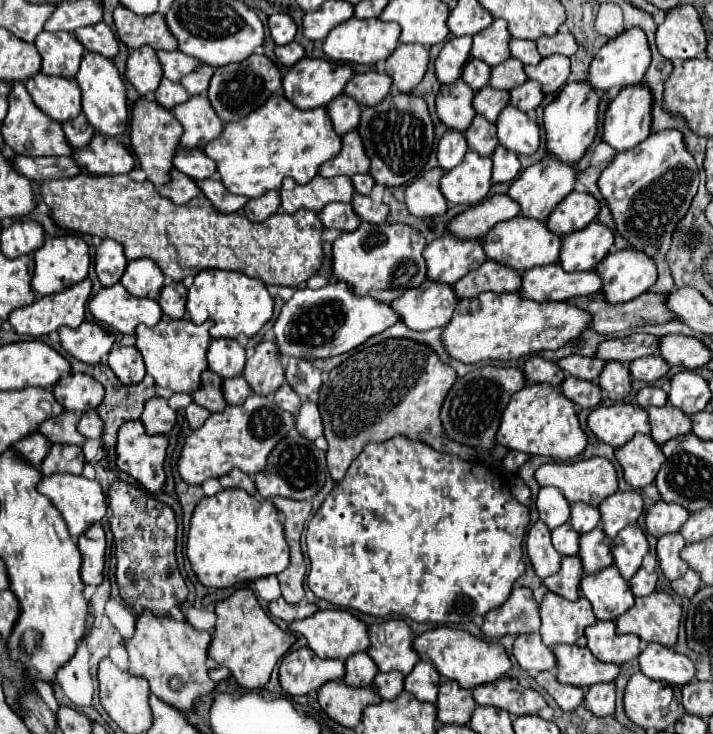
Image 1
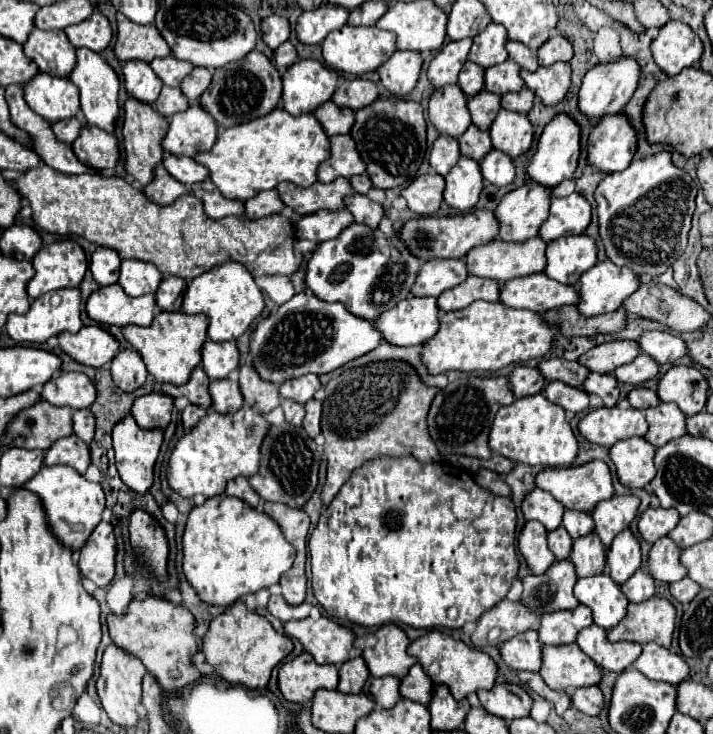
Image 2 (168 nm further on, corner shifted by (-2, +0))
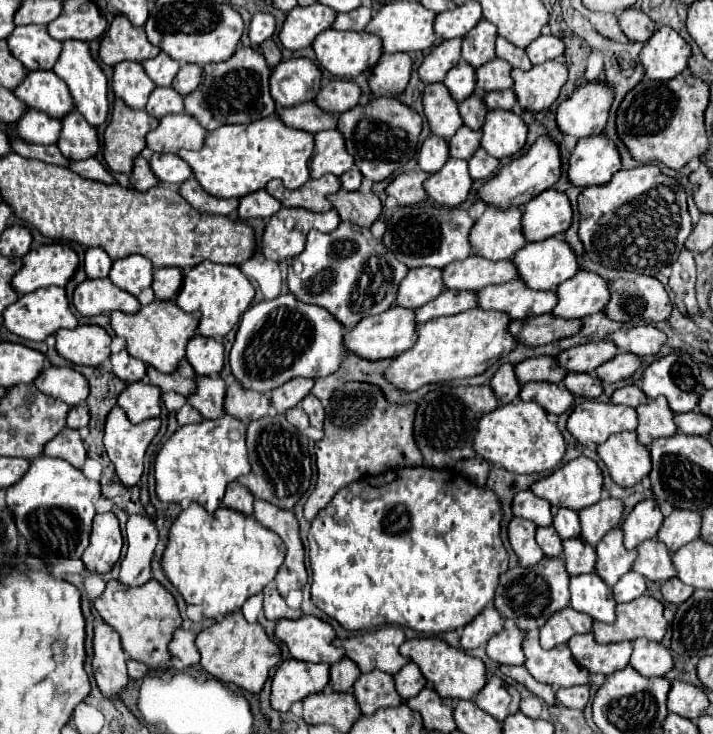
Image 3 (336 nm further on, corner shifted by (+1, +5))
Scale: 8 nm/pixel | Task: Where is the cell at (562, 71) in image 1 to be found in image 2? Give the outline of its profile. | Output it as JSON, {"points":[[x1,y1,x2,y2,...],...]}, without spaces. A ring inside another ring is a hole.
{"points":[[556,62,552,66,540,66,536,72,522,70,520,76,526,82,526,86,546,106,558,104,570,88,570,64,568,62]]}

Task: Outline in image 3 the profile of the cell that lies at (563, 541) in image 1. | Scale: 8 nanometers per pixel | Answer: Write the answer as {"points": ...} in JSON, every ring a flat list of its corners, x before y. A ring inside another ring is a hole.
{"points":[[539,527,535,539,537,539,539,547,543,549,545,557,557,557,557,555,561,555,563,545,561,545,561,539,557,537,557,531,553,527]]}

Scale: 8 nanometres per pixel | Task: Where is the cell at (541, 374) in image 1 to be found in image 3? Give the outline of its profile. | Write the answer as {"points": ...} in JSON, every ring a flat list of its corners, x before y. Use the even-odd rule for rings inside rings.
{"points":[[503,363,497,373,493,375,491,379,491,389,497,397,497,401,501,401,501,405,507,405,511,401,515,401,519,397,519,391,521,391,521,385,513,373,513,365,509,363]]}

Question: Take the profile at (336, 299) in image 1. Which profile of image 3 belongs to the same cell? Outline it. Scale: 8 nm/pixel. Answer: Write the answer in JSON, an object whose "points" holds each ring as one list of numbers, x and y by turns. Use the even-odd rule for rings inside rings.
{"points":[[291,293,255,303,245,311,239,323,235,343,229,353,231,373,243,389,257,393,269,393,295,377,327,377,337,371,345,357,345,349,341,349,343,333,343,325,337,325,325,309,305,305]]}

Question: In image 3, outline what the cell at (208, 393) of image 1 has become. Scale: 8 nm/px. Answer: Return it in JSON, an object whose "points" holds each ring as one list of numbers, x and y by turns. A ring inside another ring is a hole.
{"points":[[181,359,177,369,173,373,169,373,169,375,159,373,151,365,147,365,147,377,161,391,175,391,175,393,181,393,181,395,187,397,195,389,195,373,193,373,193,367,185,359]]}

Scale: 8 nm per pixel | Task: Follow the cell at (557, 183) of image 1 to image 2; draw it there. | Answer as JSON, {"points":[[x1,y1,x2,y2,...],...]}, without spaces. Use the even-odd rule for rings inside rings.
{"points":[[526,182,524,186,506,192,496,208,500,238,508,242,524,242,538,236,540,226,548,218,550,198,552,188,536,182]]}

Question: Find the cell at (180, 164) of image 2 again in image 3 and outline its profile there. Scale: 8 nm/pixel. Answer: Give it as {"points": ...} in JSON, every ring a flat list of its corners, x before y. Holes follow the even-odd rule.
{"points":[[153,153,149,159,149,165,151,165,153,175,161,183,181,185,183,181,187,181,191,177,185,161,181,161,181,157,171,155,171,153]]}

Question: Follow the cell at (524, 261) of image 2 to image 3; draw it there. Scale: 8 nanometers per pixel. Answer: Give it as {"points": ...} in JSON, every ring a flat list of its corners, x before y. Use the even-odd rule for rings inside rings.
{"points":[[467,257,443,269,443,285,453,291,477,291,487,285,513,281,513,265,509,261,481,261,481,257]]}

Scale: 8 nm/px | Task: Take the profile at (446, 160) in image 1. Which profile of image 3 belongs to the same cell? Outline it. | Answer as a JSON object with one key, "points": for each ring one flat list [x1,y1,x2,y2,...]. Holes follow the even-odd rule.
{"points":[[429,135,423,141,421,149,419,149,417,165,425,173,435,173,437,169,441,169,445,165,447,159,449,159,449,145,447,145,447,141,437,137,437,135]]}

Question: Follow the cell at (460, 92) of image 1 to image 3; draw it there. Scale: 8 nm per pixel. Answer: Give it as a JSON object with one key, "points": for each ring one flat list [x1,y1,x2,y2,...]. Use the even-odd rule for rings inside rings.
{"points":[[433,83,425,87,423,113,427,117,431,133,445,139,453,137,453,133,463,125,457,111,457,103,453,101,443,83]]}

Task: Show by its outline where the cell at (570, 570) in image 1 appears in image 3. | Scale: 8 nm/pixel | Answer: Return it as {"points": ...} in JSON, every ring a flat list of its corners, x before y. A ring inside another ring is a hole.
{"points":[[543,557,533,567,515,567,501,575,495,591,495,609,503,619,513,621,523,633,541,629,545,621,569,605,569,573,563,557]]}

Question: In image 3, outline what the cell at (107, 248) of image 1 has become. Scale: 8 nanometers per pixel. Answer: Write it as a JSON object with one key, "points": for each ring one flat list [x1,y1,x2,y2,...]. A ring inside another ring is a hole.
{"points":[[91,247,85,251,85,273,89,279,101,279,109,275,109,265,113,261,109,259,109,255,105,255,103,249,99,247]]}

